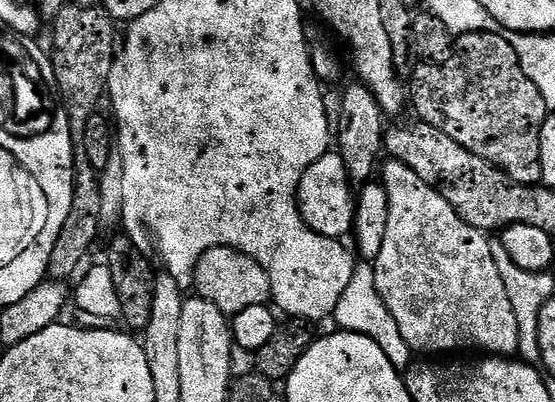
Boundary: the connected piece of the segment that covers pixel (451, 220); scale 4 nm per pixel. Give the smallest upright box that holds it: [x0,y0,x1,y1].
[372,160,519,356]

